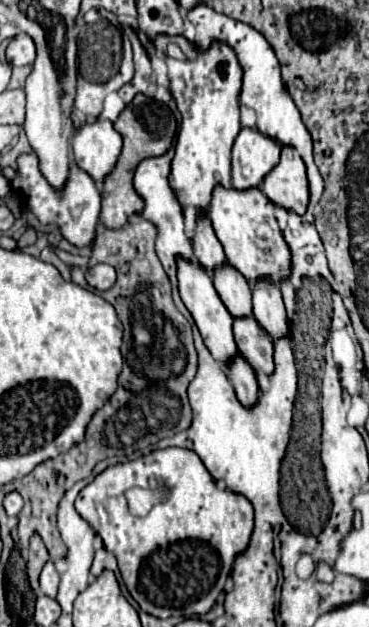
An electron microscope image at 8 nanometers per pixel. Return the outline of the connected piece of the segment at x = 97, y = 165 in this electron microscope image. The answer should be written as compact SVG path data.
M111 121L87 123L75 133L71 149L77 167L101 187L121 155L121 135L113 129Z

